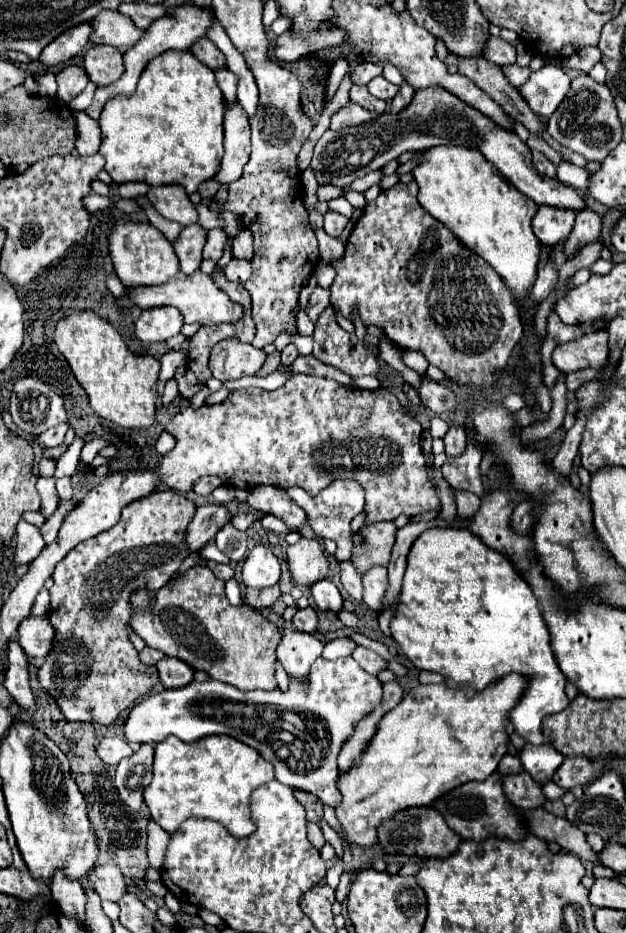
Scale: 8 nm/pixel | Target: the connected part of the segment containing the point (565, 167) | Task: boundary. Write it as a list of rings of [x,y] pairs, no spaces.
[[[560,163],[558,165],[558,181],[566,183],[568,187],[574,187],[574,189],[582,189],[586,191],[590,187],[590,173],[586,169],[580,169],[572,163]]]

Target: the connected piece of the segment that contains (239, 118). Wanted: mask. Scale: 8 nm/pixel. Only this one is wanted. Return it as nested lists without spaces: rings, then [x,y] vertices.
[[[226,103],[224,111],[224,159],[222,169],[216,175],[220,183],[232,183],[240,179],[244,165],[250,157],[250,125],[248,115],[240,103]]]

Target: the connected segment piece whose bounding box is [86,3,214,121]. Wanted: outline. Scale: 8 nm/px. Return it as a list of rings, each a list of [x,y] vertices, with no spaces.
[[[186,3],[186,5],[178,5],[172,13],[164,15],[162,19],[154,21],[154,23],[146,29],[146,33],[142,35],[142,39],[140,39],[134,47],[130,47],[130,49],[124,53],[124,67],[126,67],[126,73],[122,75],[122,79],[120,79],[118,83],[110,85],[110,87],[96,89],[94,103],[86,109],[86,115],[92,117],[94,121],[98,121],[100,111],[102,111],[102,107],[106,105],[106,101],[108,101],[110,97],[130,97],[130,95],[134,95],[134,91],[136,91],[136,83],[138,83],[138,77],[142,75],[142,71],[144,71],[144,67],[148,65],[148,61],[152,61],[154,57],[158,57],[160,53],[170,51],[170,49],[176,49],[176,51],[188,51],[190,45],[192,45],[196,39],[204,37],[206,27],[212,23],[212,17],[214,17],[212,11],[202,11],[202,9],[196,7],[194,3]]]

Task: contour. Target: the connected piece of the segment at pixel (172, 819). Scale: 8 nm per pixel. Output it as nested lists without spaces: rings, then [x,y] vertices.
[[[214,735],[202,737],[194,743],[182,743],[176,737],[168,737],[162,743],[154,745],[154,779],[144,789],[144,803],[150,809],[152,821],[156,821],[164,831],[174,833],[180,823],[188,817],[206,817],[222,823],[234,837],[246,837],[256,831],[256,825],[250,819],[250,793],[274,779],[274,767],[266,759],[258,755],[252,747],[228,737],[228,735]]]

